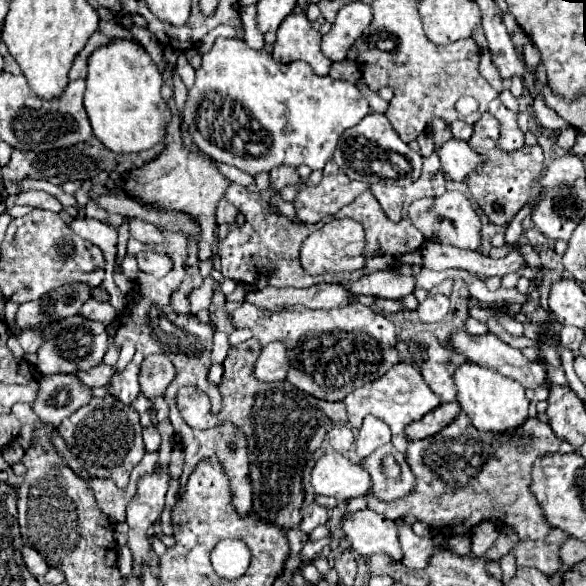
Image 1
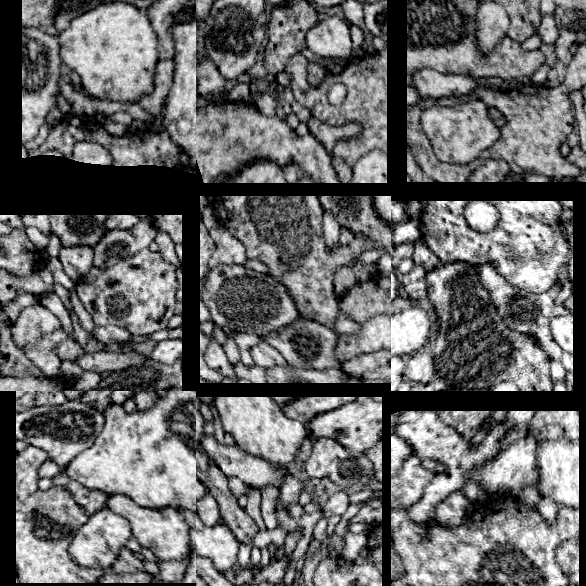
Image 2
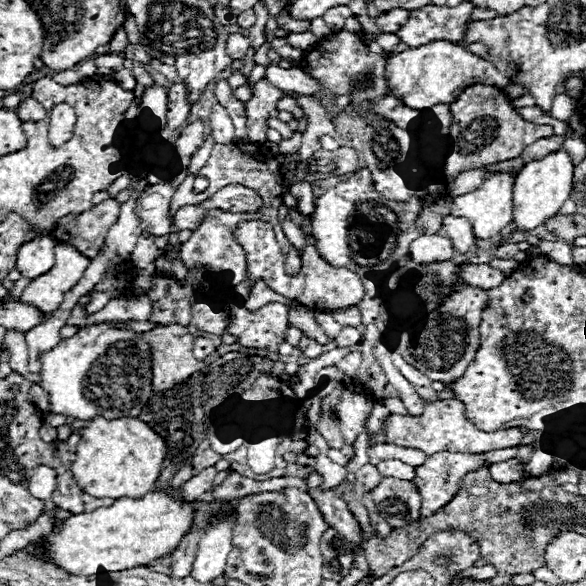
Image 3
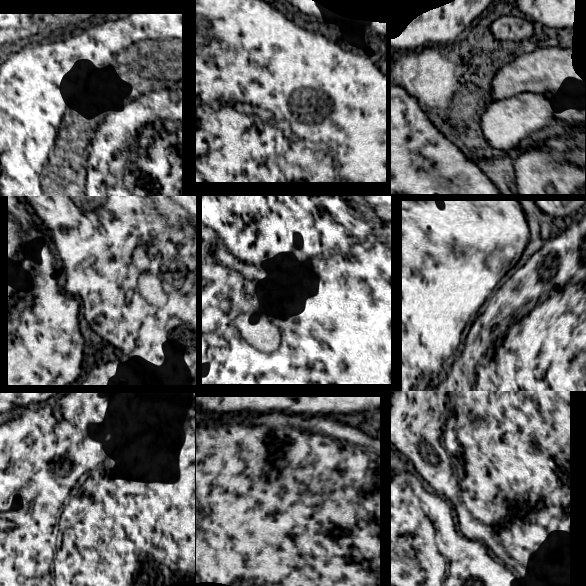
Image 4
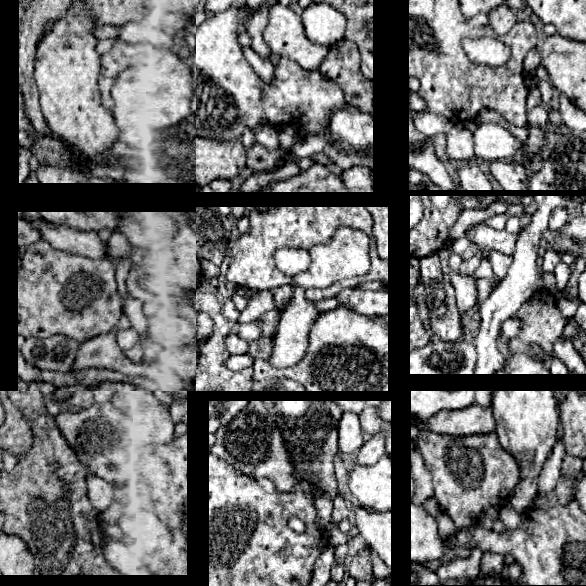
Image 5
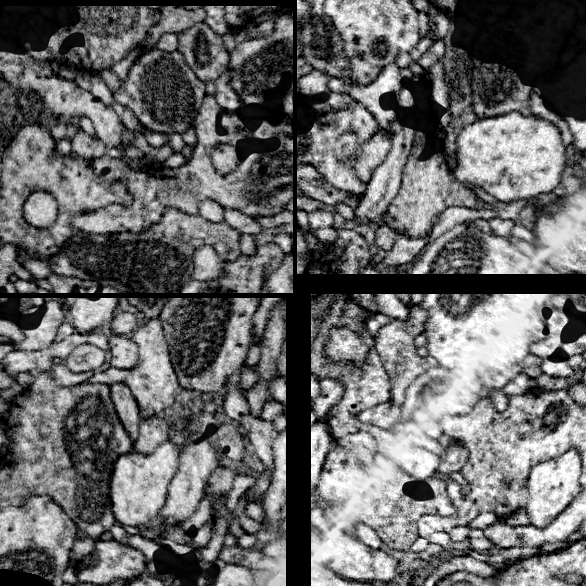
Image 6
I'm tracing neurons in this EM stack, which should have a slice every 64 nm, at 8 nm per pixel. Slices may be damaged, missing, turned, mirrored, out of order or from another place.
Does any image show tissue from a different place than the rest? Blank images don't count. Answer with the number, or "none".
4

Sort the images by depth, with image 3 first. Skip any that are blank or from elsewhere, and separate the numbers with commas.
3, 5, 2, 1, 6

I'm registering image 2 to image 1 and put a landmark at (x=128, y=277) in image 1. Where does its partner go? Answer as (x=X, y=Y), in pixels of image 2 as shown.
(x=58, y=299)

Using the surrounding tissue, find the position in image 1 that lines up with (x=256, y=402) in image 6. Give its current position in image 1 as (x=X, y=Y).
(x=392, y=286)

